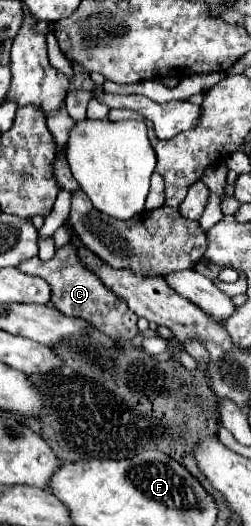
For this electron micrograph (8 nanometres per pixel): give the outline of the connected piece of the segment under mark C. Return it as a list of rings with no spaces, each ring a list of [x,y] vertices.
[[[65,245],[63,249],[59,249],[55,253],[55,257],[47,263],[43,263],[39,257],[33,257],[33,259],[27,259],[25,263],[17,265],[17,269],[21,269],[23,273],[37,275],[37,277],[45,279],[51,285],[51,291],[53,291],[53,305],[61,313],[65,313],[69,317],[87,319],[101,333],[105,333],[113,339],[131,341],[139,333],[137,315],[133,315],[133,311],[129,311],[127,303],[123,299],[119,299],[113,291],[109,291],[95,273],[91,273],[89,269],[85,269],[79,263],[77,255],[75,255],[75,249],[71,245]]]

